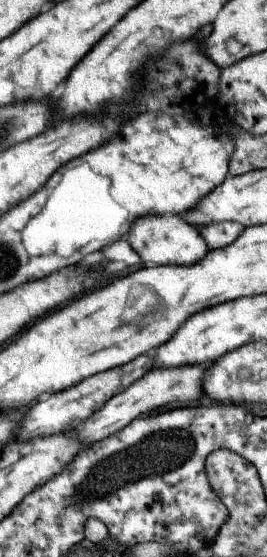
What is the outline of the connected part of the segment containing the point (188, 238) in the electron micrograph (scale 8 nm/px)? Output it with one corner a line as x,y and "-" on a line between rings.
145,215
131,223
125,237
127,243
137,253
140,263
155,265
191,265
201,261
207,253
207,246
194,227
183,221
181,215

